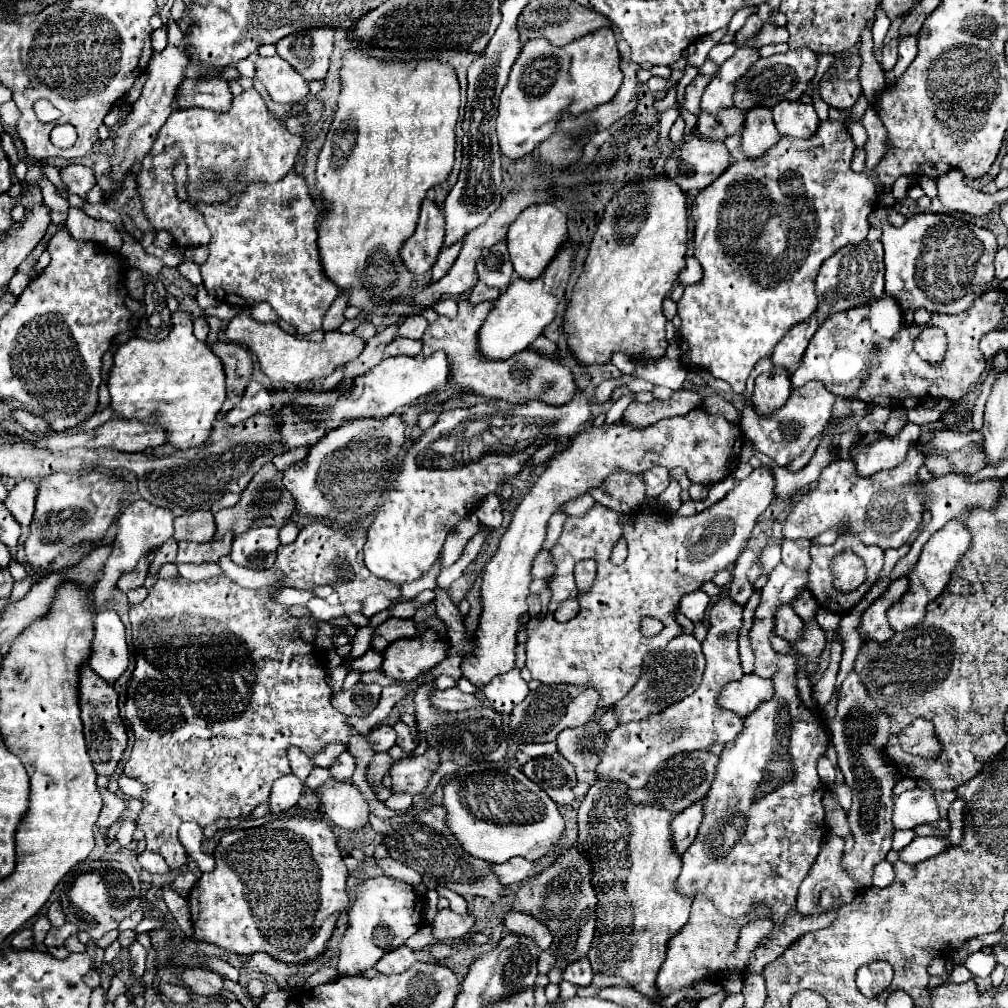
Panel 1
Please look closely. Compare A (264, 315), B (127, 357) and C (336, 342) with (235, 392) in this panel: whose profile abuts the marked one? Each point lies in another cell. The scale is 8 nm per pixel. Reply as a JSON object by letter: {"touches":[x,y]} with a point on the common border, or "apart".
{"A":"apart","B":{"touches":[225,379]},"C":{"touches":[241,345]}}

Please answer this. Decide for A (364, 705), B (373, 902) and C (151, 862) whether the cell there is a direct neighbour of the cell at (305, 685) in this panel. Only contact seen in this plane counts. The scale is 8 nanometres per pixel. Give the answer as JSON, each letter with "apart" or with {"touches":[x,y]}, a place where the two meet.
{"A":{"touches":[335,708]},"B":"apart","C":{"touches":[161,857]}}

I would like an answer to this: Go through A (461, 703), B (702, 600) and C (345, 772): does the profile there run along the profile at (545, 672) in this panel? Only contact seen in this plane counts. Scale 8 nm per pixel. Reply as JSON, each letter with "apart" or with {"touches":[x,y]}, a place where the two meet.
{"A":"apart","B":{"touches":[684,595]},"C":"apart"}

